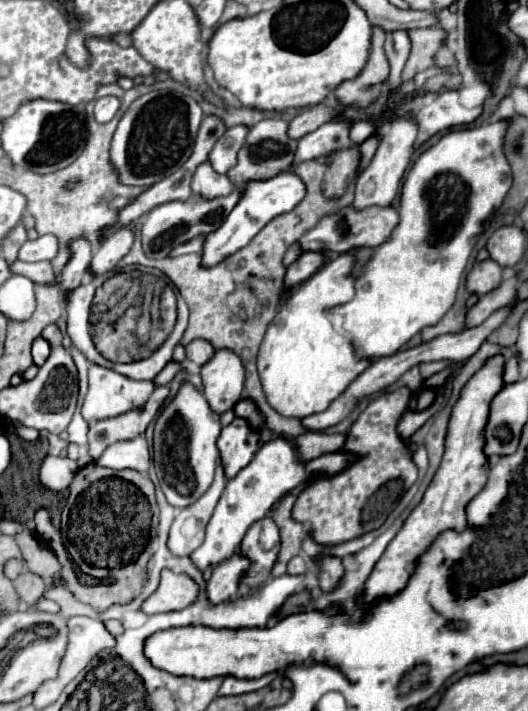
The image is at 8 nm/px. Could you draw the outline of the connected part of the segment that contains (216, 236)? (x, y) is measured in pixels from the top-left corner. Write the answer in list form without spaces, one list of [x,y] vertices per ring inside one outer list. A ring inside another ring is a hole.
[[[289,171],[283,175],[275,175],[271,179],[249,181],[239,203],[227,215],[223,225],[219,229],[211,231],[209,235],[205,235],[205,243],[203,243],[203,251],[201,251],[201,265],[213,267],[213,265],[221,263],[223,259],[227,259],[229,255],[233,255],[235,251],[239,251],[241,247],[245,247],[275,215],[291,211],[295,207],[295,203],[299,203],[299,199],[303,199],[303,195],[305,195],[303,181]]]

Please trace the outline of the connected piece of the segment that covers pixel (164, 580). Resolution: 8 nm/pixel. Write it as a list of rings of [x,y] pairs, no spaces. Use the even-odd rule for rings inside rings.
[[[163,569],[159,587],[151,597],[143,601],[141,611],[147,615],[177,611],[193,603],[197,593],[199,587],[185,573],[173,573],[171,569]]]

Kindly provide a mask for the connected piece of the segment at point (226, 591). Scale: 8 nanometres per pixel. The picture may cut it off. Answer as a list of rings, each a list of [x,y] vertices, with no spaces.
[[[239,553],[219,563],[205,587],[209,603],[219,605],[235,595],[239,591],[239,577],[243,575],[243,571],[247,571],[247,559],[243,559]]]

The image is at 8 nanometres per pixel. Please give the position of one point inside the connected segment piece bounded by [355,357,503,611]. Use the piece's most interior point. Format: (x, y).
(460, 477)

